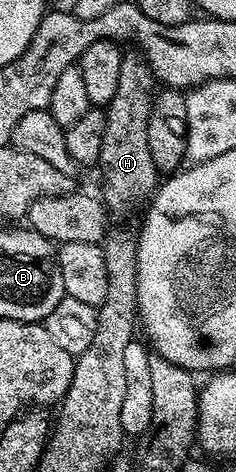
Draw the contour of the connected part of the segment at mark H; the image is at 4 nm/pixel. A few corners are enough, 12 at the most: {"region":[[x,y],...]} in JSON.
{"region":[[122,58],[97,162],[110,212],[159,186],[146,131],[157,83]]}

